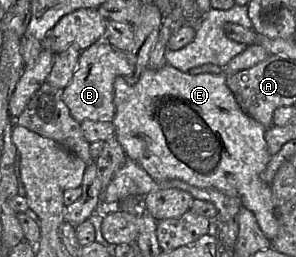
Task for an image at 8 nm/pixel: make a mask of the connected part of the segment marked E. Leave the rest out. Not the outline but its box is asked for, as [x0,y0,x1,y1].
[112,44,278,241]

